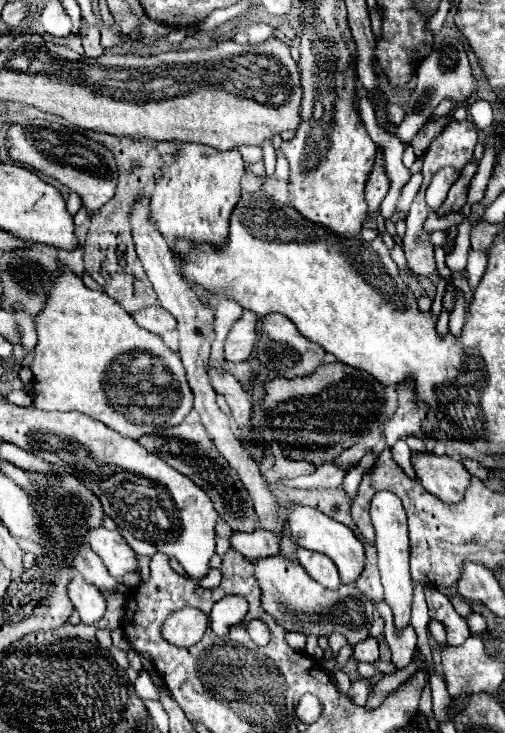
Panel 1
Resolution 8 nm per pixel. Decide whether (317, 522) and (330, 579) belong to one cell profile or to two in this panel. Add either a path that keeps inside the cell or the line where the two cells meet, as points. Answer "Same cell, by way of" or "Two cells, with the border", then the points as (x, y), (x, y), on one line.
Two cells, with the border (300, 548), (323, 553), (332, 559), (338, 568), (343, 584)

